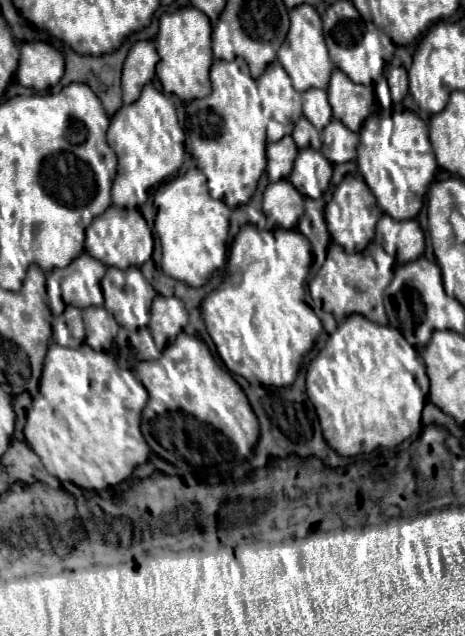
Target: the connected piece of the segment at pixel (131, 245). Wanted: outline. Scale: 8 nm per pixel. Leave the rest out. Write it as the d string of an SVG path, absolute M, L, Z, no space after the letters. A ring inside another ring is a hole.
M110 206L104 214L96 216L88 226L84 248L92 258L100 260L102 264L126 270L130 266L142 266L146 260L150 260L152 244L154 244L152 230L148 228L146 220L136 208L128 210L128 208Z

